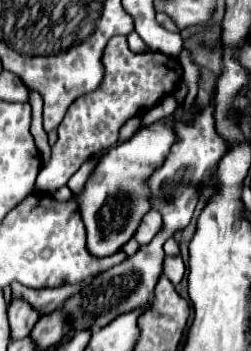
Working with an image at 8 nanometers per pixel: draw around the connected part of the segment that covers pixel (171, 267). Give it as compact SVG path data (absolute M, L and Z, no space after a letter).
M178 254L178 256L166 256L164 258L164 274L174 282L174 284L178 284L180 280L182 280L182 276L184 276L184 260L182 260L182 256Z

